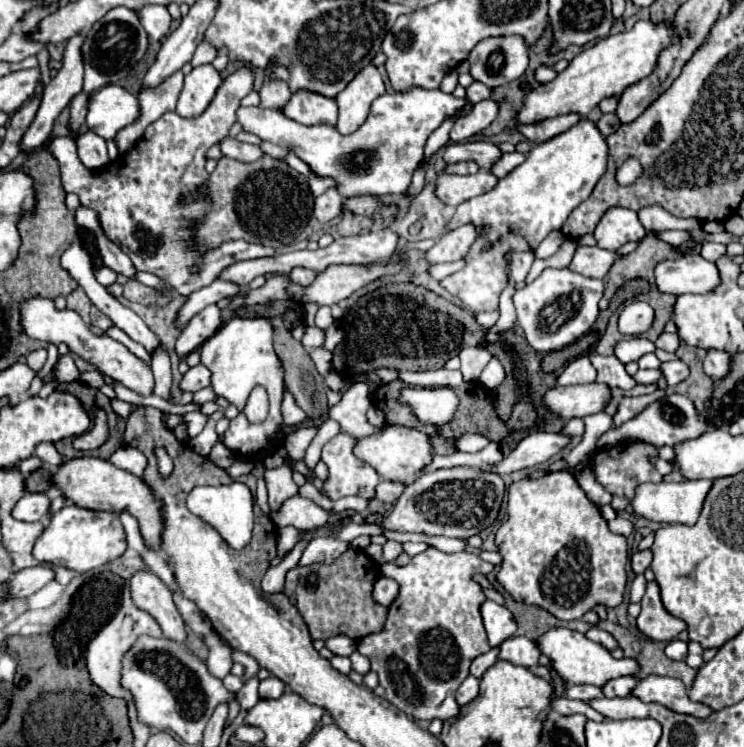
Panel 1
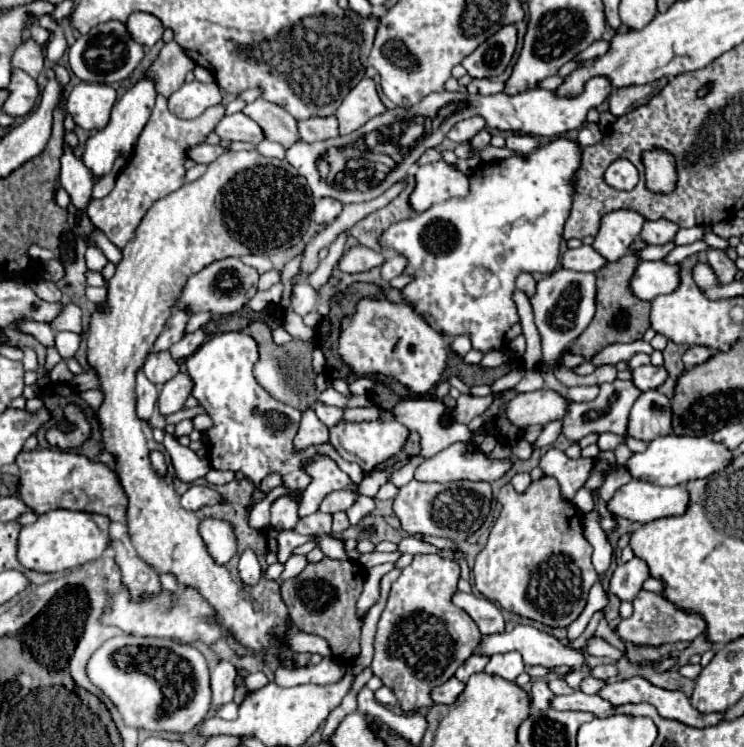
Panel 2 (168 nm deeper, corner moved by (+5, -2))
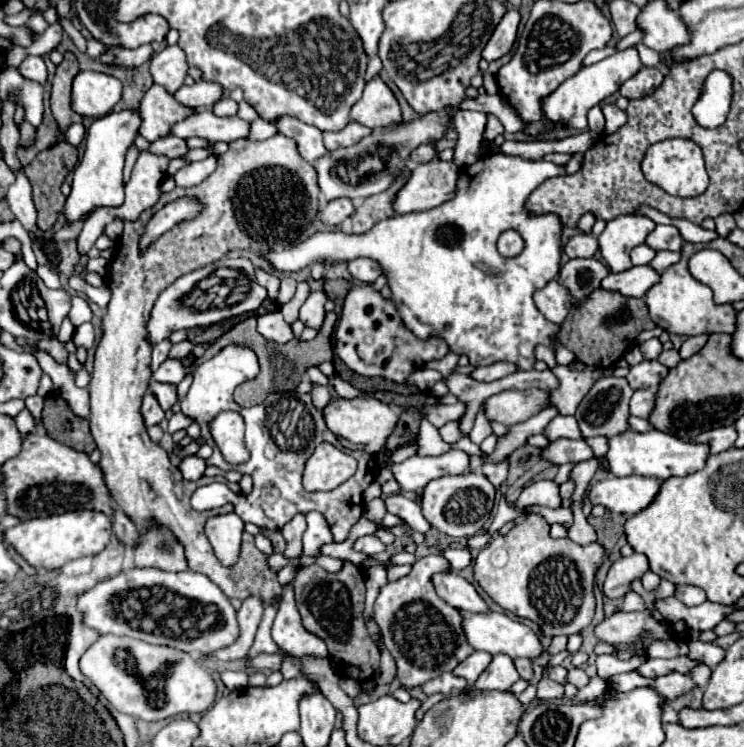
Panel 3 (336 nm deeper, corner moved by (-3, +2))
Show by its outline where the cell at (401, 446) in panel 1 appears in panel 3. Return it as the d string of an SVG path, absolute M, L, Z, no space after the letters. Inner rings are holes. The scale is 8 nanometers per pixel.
M362 397L362 399L334 399L324 409L324 419L328 429L342 439L344 447L348 449L364 449L370 455L376 455L380 449L384 449L386 439L396 429L398 415L392 411L390 405L380 403L374 397Z

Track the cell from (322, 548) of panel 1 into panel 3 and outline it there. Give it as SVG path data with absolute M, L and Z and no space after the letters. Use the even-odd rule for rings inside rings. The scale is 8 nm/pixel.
M290 583L284 587L284 595L282 595L274 625L272 625L272 639L278 643L278 647L298 657L302 655L326 657L328 655L326 643L304 629L300 621L300 613L294 603L294 591Z

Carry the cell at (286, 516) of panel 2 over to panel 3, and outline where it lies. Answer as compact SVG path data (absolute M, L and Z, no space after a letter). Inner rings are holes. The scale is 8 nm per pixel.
M294 515L292 521L288 521L280 533L284 535L286 539L286 551L284 555L286 557L300 557L302 555L302 533L306 531L306 515Z

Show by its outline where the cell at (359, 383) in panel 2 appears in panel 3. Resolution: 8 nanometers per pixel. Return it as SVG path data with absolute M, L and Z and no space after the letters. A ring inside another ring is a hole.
M332 375L330 377L330 385L336 389L336 393L342 397L342 399L358 399L358 397L366 397L364 391L360 391L358 387L350 385L348 381L342 381L338 375Z

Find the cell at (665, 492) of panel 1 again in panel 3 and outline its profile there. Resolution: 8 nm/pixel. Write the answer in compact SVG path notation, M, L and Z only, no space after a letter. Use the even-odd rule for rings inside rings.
M608 477L594 483L588 491L588 497L594 505L604 505L612 513L628 513L636 515L636 511L644 511L652 499L656 499L656 491L660 491L660 479L648 477Z

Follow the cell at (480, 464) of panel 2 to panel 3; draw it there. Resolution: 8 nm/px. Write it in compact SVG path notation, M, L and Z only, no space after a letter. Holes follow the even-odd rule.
M450 449L438 457L414 455L398 465L392 465L392 473L402 491L420 491L428 481L444 475L462 475L470 467L470 455L462 449Z

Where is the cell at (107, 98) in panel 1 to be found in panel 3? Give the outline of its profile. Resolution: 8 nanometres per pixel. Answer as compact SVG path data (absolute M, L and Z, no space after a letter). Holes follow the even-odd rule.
M80 71L72 85L72 109L90 119L104 117L122 97L122 83L106 73Z

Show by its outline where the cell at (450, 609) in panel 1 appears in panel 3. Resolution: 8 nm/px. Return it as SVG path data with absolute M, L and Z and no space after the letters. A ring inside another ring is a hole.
M426 555L412 565L412 571L380 589L374 603L374 619L384 635L384 645L396 661L398 679L402 687L422 687L428 679L440 677L474 653L474 647L464 639L462 615L452 605L436 595L432 575L452 571L452 565L442 555Z

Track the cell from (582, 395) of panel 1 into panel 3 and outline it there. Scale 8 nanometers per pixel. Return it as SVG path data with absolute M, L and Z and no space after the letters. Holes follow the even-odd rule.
M526 389L526 391L502 391L484 401L486 417L490 421L498 421L506 427L522 423L532 415L540 413L548 407L550 393L542 389Z

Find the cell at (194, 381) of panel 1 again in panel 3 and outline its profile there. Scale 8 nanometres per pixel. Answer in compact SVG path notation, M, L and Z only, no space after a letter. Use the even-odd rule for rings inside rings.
M150 381L150 387L148 387L148 389L156 395L156 399L158 399L160 407L162 407L164 411L168 411L168 409L170 409L170 407L178 401L178 391L176 391L176 385Z

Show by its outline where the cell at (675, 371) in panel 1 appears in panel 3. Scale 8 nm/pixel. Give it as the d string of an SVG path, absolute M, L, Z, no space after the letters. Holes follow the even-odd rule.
M642 361L634 367L630 367L630 373L626 375L632 389L656 389L660 385L660 379L668 375L668 367L664 367L658 361Z

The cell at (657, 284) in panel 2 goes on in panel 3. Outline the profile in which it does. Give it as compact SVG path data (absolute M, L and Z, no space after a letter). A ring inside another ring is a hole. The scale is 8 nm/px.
M638 265L630 267L628 271L610 273L604 281L604 289L620 291L626 297L644 297L650 287L660 283L660 273L654 271L650 265Z

